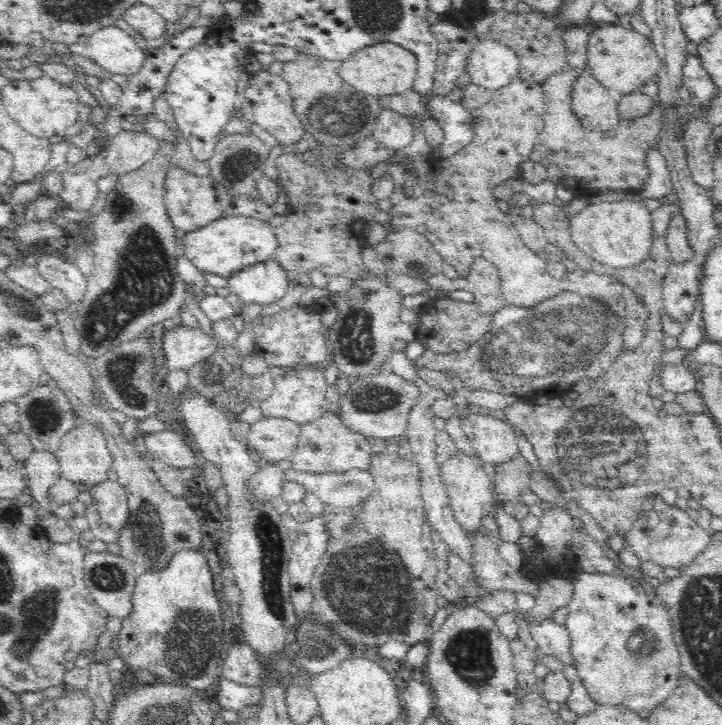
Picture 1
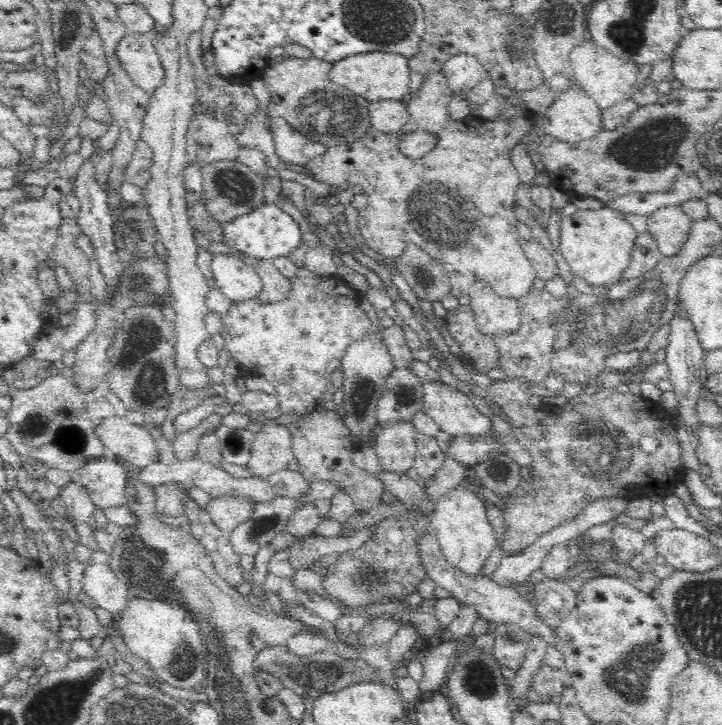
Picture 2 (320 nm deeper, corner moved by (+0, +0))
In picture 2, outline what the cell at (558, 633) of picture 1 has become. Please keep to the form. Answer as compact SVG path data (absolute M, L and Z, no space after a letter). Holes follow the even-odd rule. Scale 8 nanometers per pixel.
M422 533L418 538L418 547L420 547L420 556L422 565L428 571L430 580L436 582L442 589L447 590L458 600L462 606L470 604L475 606L477 612L480 612L481 618L488 622L495 622L498 625L505 623L508 625L518 626L520 630L528 633L531 637L538 639L548 645L556 645L559 637L558 632L552 626L549 626L535 610L535 606L529 600L514 588L504 588L489 577L480 575L470 575L462 569L454 566L442 554L441 546L434 534Z

